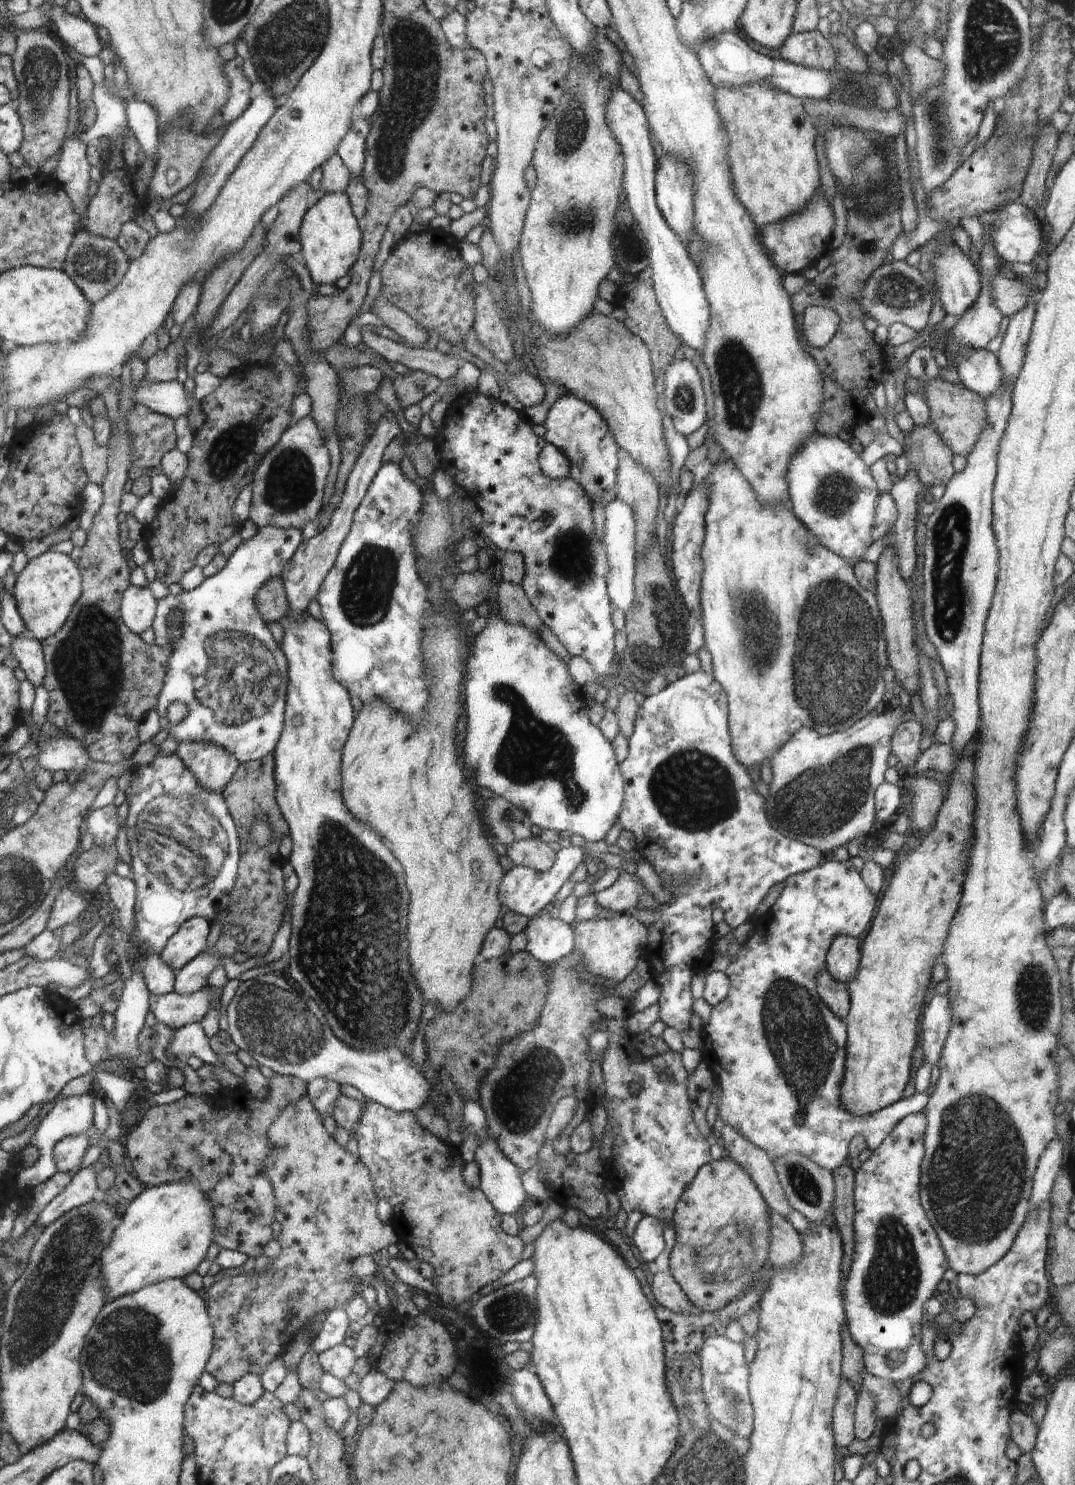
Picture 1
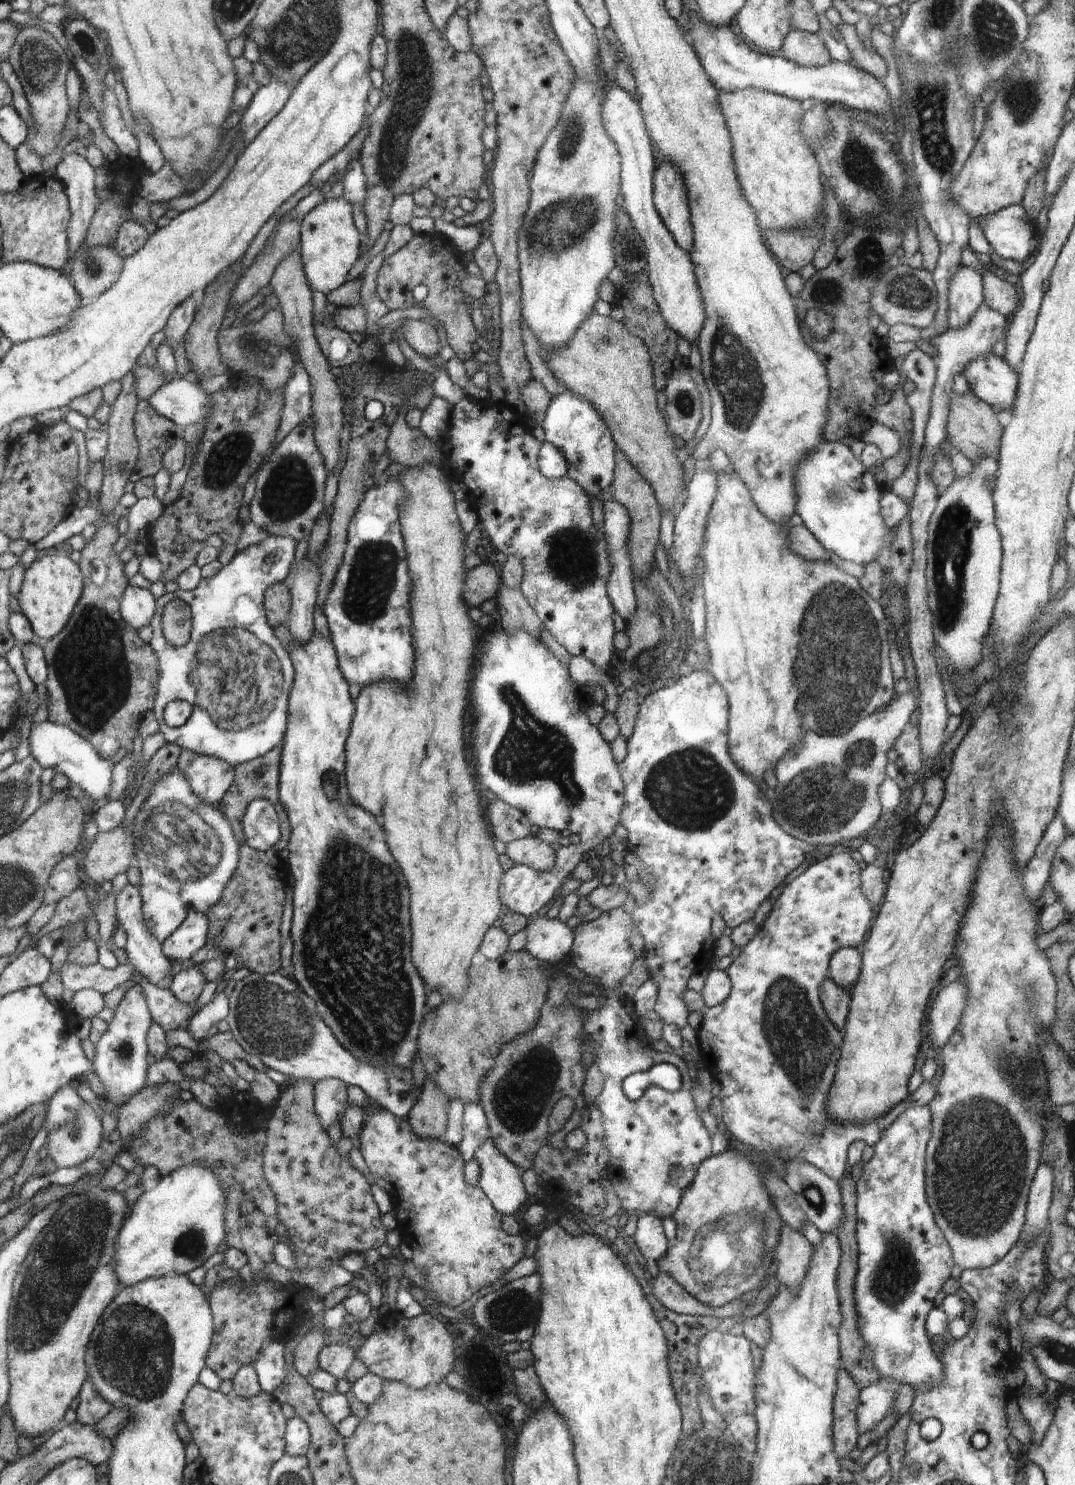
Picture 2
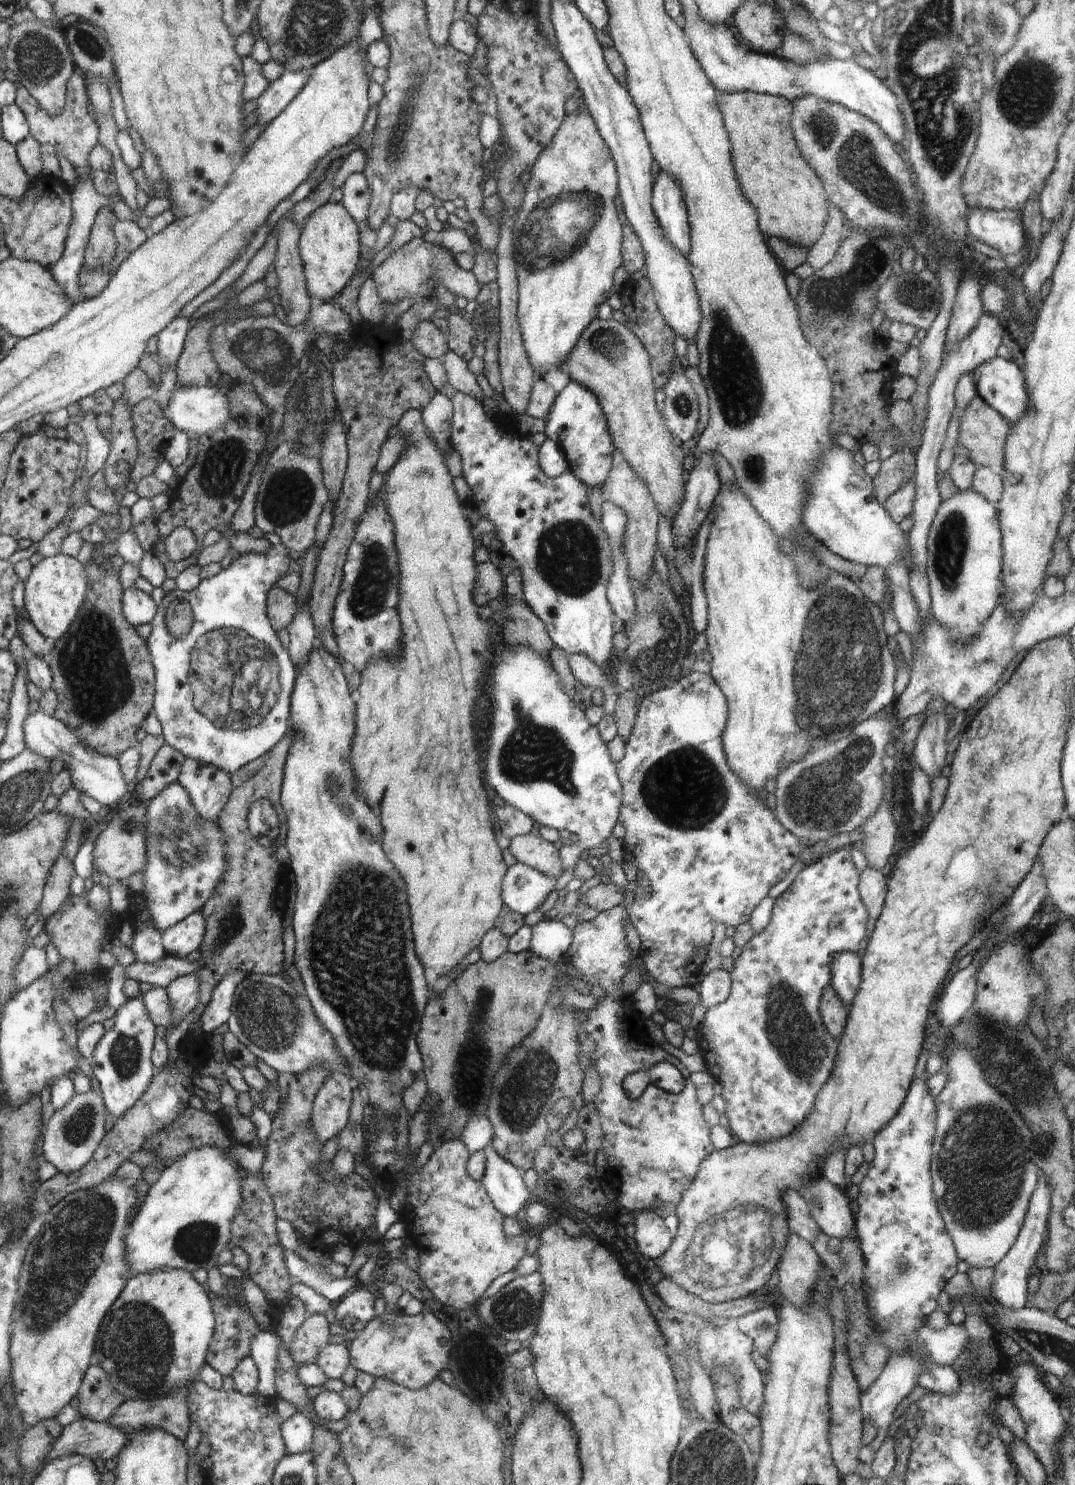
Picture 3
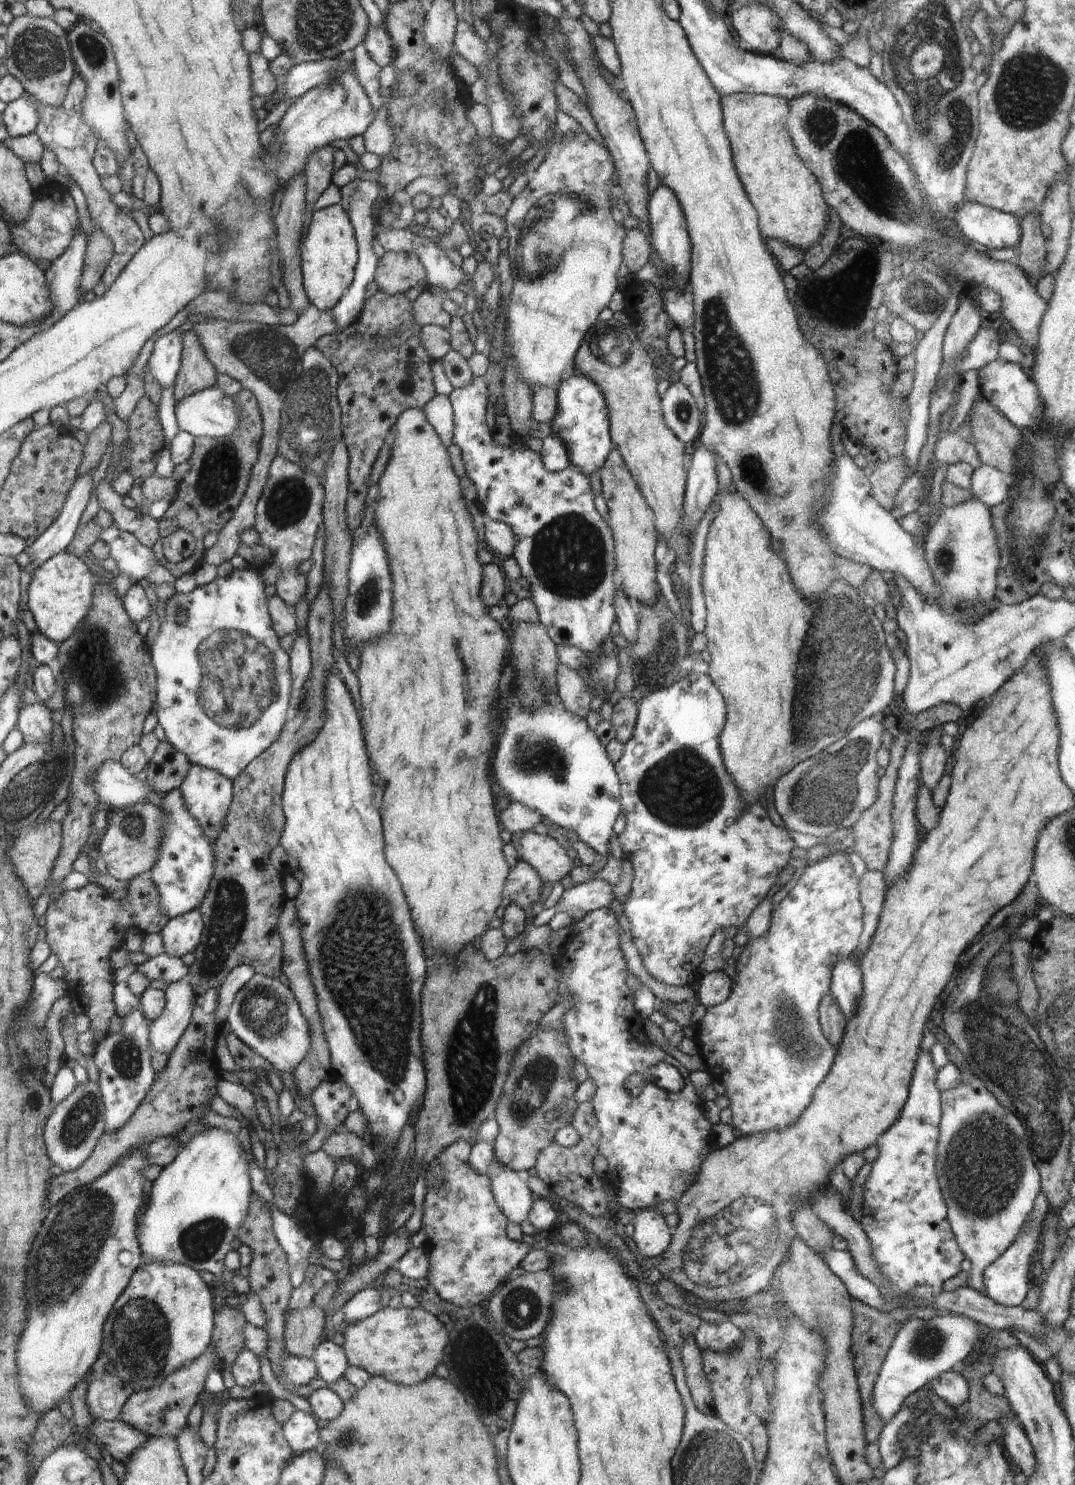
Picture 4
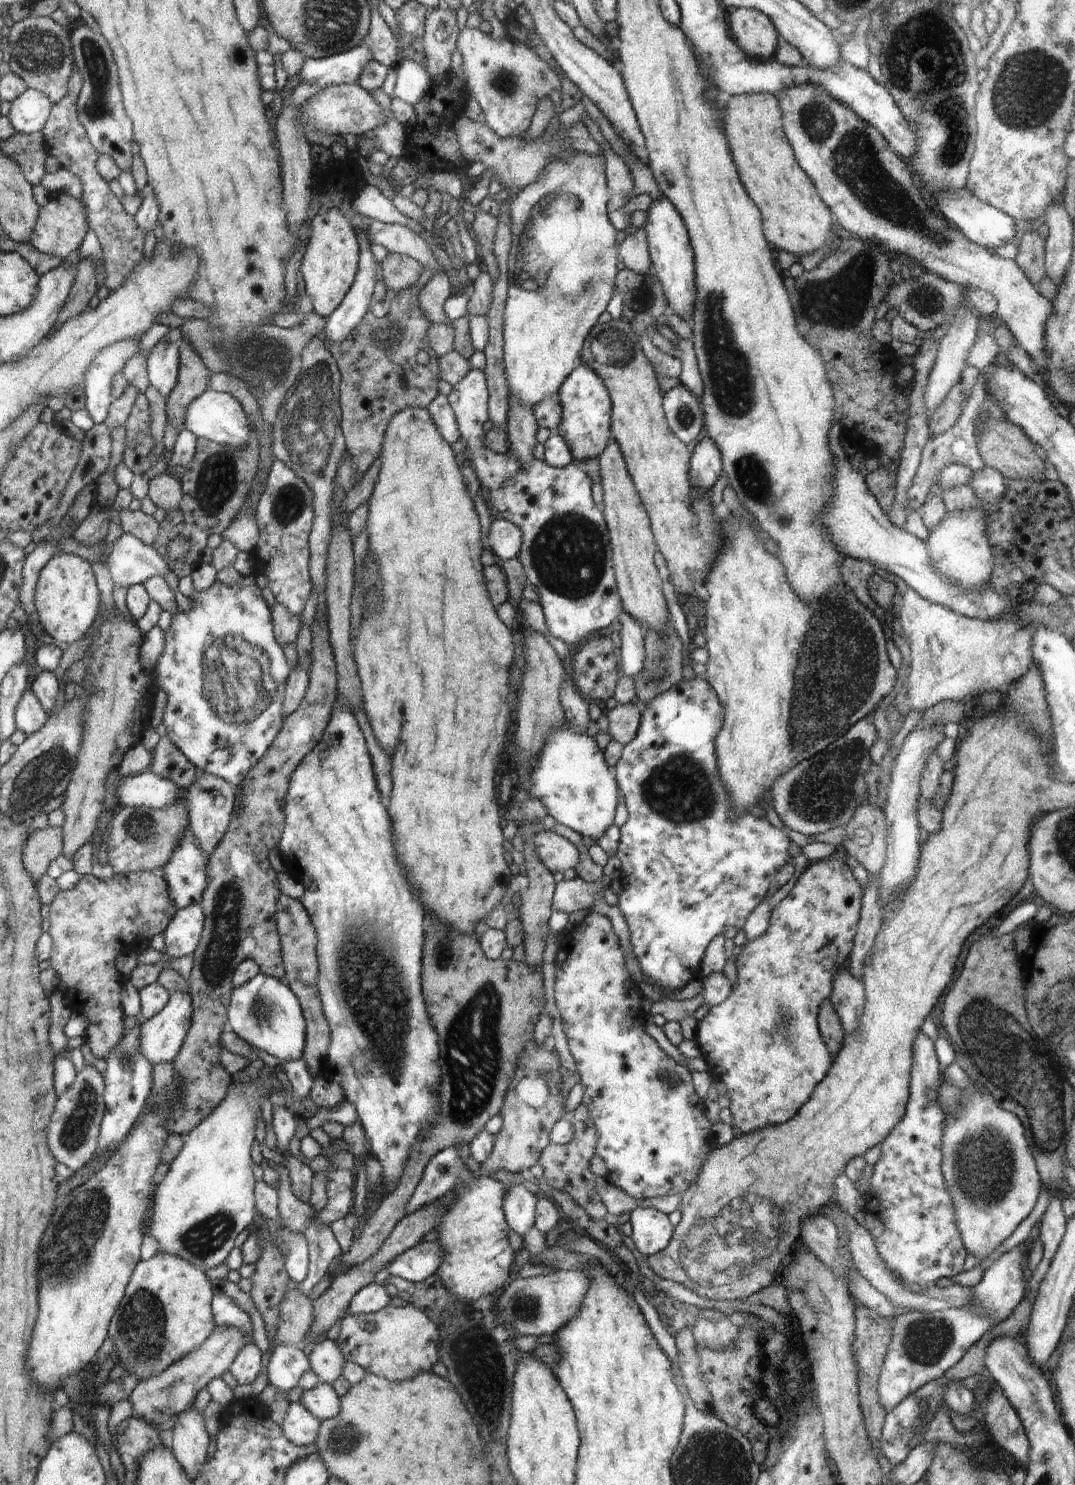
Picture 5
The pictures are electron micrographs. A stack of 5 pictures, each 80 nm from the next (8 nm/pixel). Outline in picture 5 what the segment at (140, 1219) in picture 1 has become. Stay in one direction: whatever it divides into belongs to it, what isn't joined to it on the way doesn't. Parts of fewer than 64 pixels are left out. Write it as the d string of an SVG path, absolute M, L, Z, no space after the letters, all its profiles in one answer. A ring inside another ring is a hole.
M238 1083L236 1086L241 1090L240 1093L227 1093L226 1098L218 1107L208 1115L198 1127L190 1131L184 1136L184 1145L179 1154L173 1160L168 1172L156 1183L155 1207L152 1208L152 1220L150 1220L150 1234L154 1236L154 1240L158 1242L158 1253L168 1253L172 1256L182 1257L184 1260L190 1261L197 1269L210 1270L218 1268L220 1264L224 1264L224 1260L228 1258L230 1250L234 1248L234 1240L236 1236L248 1228L254 1220L254 1176L252 1176L252 1142L254 1142L254 1130L256 1130L256 1110L258 1110L258 1100L262 1096L262 1086L244 1086Z

